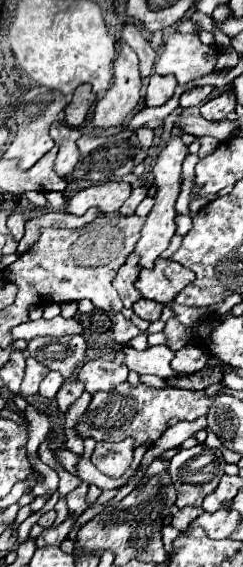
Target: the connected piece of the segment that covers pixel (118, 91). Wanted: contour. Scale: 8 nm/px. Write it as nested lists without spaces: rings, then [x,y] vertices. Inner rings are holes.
[[[121,43],[121,53],[113,63],[115,79],[109,91],[97,101],[93,111],[93,125],[97,129],[117,127],[133,111],[141,97],[141,77],[137,69],[137,55],[127,45]]]

